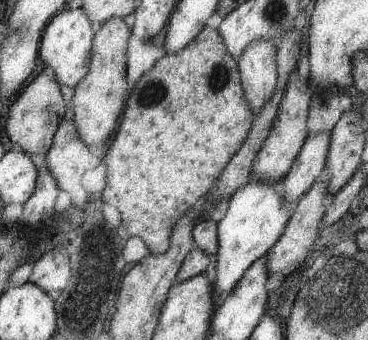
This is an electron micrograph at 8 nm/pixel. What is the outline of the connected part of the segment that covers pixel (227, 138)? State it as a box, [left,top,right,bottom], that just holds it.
[96,25,254,253]

